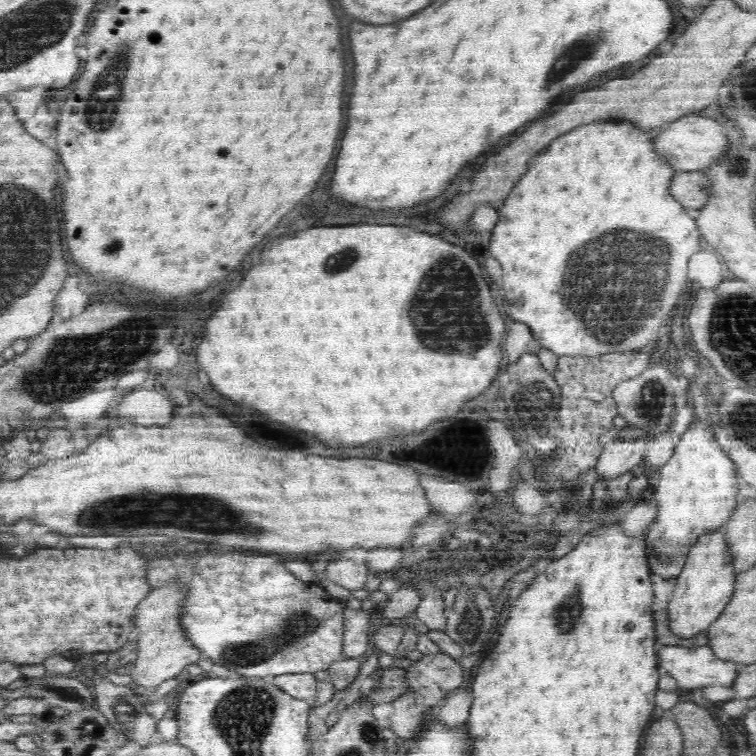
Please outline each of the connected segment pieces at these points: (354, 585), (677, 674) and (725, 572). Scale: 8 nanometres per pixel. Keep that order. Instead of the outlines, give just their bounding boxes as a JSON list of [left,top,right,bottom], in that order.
[[324,559,368,591],[658,644,743,691],[667,521,737,637]]

